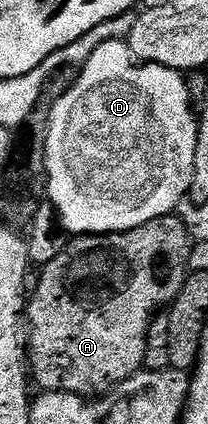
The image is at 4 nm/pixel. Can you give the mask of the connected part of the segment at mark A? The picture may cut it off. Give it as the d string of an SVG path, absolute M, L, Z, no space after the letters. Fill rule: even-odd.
M176 213L164 215L155 221L144 222L135 229L115 231L109 235L82 235L66 242L59 257L40 268L41 280L38 281L34 291L32 288L31 298L27 303L27 363L31 368L32 378L33 375L37 378L38 388L41 391L66 391L86 397L100 397L116 389L123 381L127 381L127 377L142 370L145 366L144 350L147 349L149 323L158 312L168 308L179 293L179 289L183 289L185 280L191 274L190 261L191 237L187 233L187 225L183 225L181 216Z

